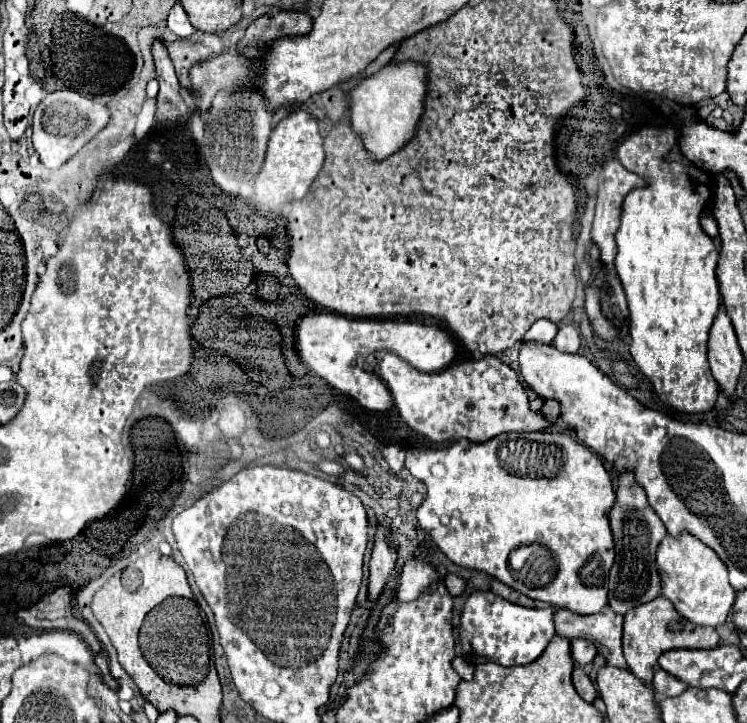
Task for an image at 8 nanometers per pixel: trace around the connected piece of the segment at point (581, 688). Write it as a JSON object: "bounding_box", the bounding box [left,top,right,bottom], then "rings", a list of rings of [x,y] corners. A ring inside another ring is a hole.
{"bounding_box":[572,667,598,703],"rings":[[[580,667],[574,669],[574,673],[572,673],[572,681],[574,681],[574,687],[576,687],[578,695],[580,695],[586,703],[594,703],[594,699],[598,697],[598,693],[596,693],[592,681],[588,679],[588,675],[586,675]]]}

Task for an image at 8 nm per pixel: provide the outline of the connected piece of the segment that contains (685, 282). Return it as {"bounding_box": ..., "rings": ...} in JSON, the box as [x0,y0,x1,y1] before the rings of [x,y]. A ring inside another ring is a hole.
{"bounding_box":[616,125,720,413],"rings":[[[668,125],[668,127],[646,127],[642,131],[631,134],[630,137],[626,137],[622,143],[618,146],[618,161],[632,173],[636,175],[642,175],[650,185],[644,187],[644,189],[634,189],[626,201],[624,201],[624,207],[622,207],[622,223],[620,223],[620,229],[616,233],[616,243],[618,243],[618,255],[616,255],[616,271],[618,271],[618,277],[624,285],[624,291],[626,291],[626,299],[628,299],[628,309],[630,309],[630,337],[632,337],[632,343],[630,343],[630,355],[634,359],[634,363],[640,367],[640,371],[652,381],[654,385],[654,391],[656,395],[660,397],[660,401],[668,407],[672,407],[674,411],[682,411],[682,413],[708,413],[712,411],[714,403],[716,403],[716,397],[718,397],[718,385],[716,385],[716,379],[712,377],[710,373],[710,367],[708,367],[708,337],[710,337],[710,327],[716,319],[716,313],[720,309],[720,289],[718,289],[718,281],[716,281],[716,263],[718,263],[718,251],[712,243],[712,239],[702,231],[700,223],[698,223],[698,217],[700,213],[706,209],[706,203],[710,201],[710,193],[712,189],[696,189],[696,181],[698,175],[702,173],[700,169],[696,167],[684,167],[682,171],[676,171],[672,167],[662,167],[662,159],[664,155],[676,145],[678,141],[678,129],[674,125]]]}

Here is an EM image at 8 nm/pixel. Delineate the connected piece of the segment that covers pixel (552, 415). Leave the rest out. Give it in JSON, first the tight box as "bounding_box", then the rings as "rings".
{"bounding_box":[540,399,560,421],"rings":[[[546,399],[544,401],[544,407],[540,409],[544,413],[544,417],[548,417],[548,421],[556,421],[558,415],[560,415],[560,403],[556,403],[554,399]]]}

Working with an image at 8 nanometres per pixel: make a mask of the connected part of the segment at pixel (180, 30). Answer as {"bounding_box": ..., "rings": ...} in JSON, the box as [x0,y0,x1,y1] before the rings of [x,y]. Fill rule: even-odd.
{"bounding_box":[168,3,196,39],"rings":[[[176,3],[174,7],[172,7],[172,11],[170,11],[170,15],[168,15],[168,29],[172,31],[172,33],[176,33],[178,37],[182,37],[182,39],[188,39],[196,29],[190,25],[190,21],[188,21],[188,17],[186,17],[186,11],[184,11],[184,7],[180,5],[180,3]]]}

